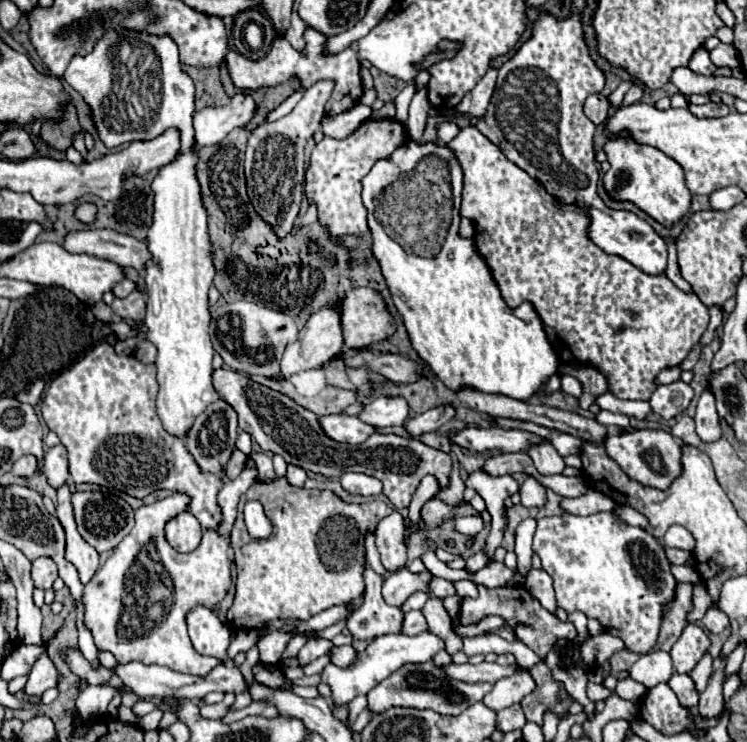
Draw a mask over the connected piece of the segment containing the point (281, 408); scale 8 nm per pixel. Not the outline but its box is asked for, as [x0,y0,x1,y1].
[213,368,451,510]

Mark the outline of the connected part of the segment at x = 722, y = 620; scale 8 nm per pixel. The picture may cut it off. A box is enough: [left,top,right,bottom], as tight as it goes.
[701,608,729,634]

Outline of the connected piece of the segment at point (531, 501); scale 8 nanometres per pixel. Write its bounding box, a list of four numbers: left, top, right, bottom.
[521,476,547,506]

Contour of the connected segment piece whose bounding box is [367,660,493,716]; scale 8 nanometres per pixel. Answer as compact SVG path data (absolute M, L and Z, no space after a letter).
M431 660L423 664L409 664L401 666L401 670L393 672L389 678L385 678L381 684L377 684L369 694L369 710L371 712L385 712L393 706L405 706L405 708L429 708L439 714L461 714L467 706L483 700L483 696L493 688L489 682L477 682L467 684L461 680L449 678L441 668L437 668Z

